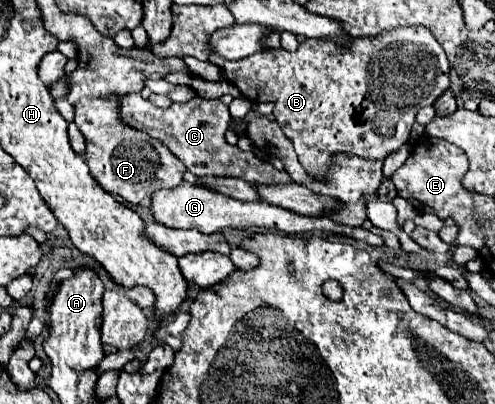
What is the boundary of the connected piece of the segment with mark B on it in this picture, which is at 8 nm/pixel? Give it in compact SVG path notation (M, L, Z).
M402 27L380 33L378 37L354 37L346 49L334 45L334 41L306 39L294 53L278 47L258 51L238 61L226 61L214 53L208 61L218 65L224 77L252 103L274 103L274 117L284 135L292 139L298 161L316 177L324 175L334 153L384 161L388 153L400 149L408 141L418 109L434 105L434 101L450 87L446 53L426 27Z

